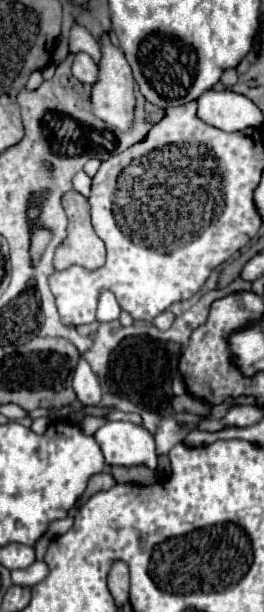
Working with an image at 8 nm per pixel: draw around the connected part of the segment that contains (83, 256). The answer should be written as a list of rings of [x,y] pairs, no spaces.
[[[71,191],[63,199],[63,207],[69,217],[67,239],[55,251],[55,269],[63,271],[71,265],[95,271],[105,263],[105,245],[95,235],[89,219],[89,203],[77,191]]]

